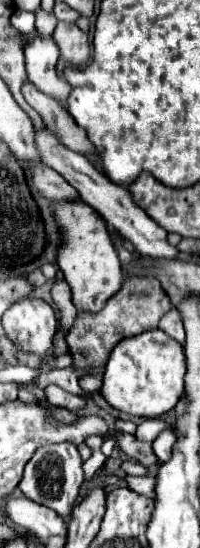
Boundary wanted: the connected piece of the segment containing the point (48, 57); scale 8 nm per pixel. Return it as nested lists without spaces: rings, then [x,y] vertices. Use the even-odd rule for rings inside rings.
[[[34,31],[30,33],[30,41],[26,43],[24,53],[26,53],[26,71],[30,81],[34,81],[40,91],[54,95],[64,105],[66,83],[56,75],[56,61],[60,57],[60,51],[54,39]]]

